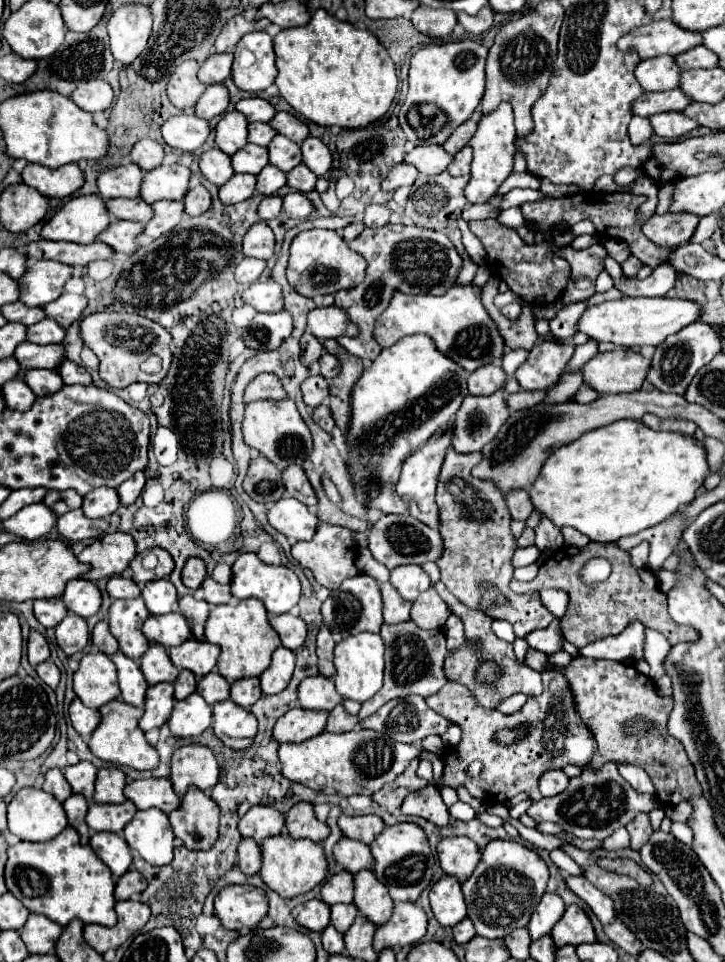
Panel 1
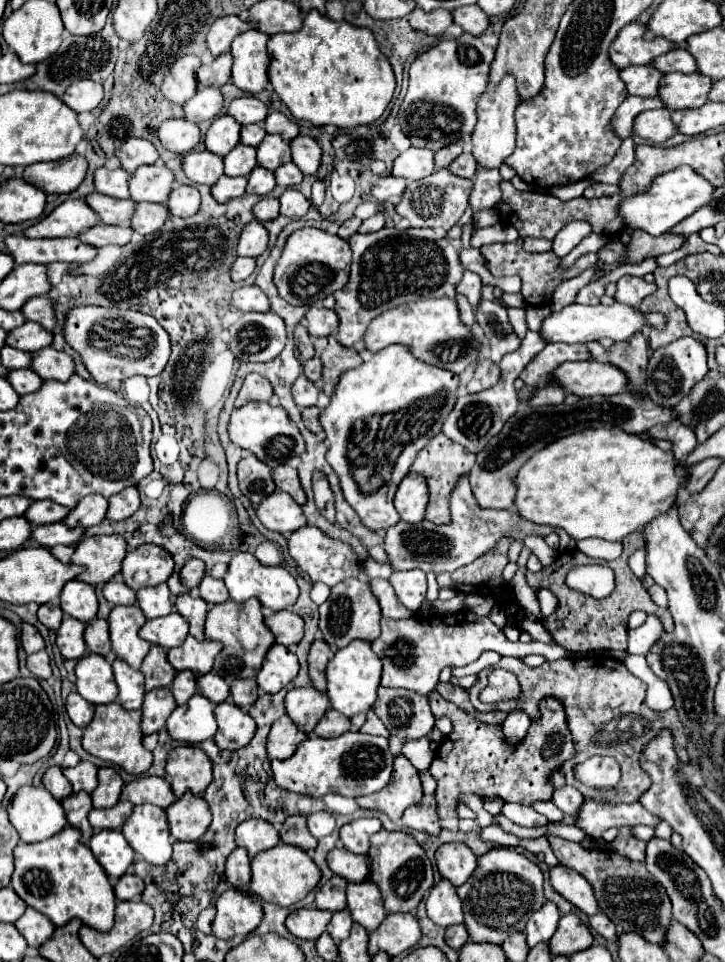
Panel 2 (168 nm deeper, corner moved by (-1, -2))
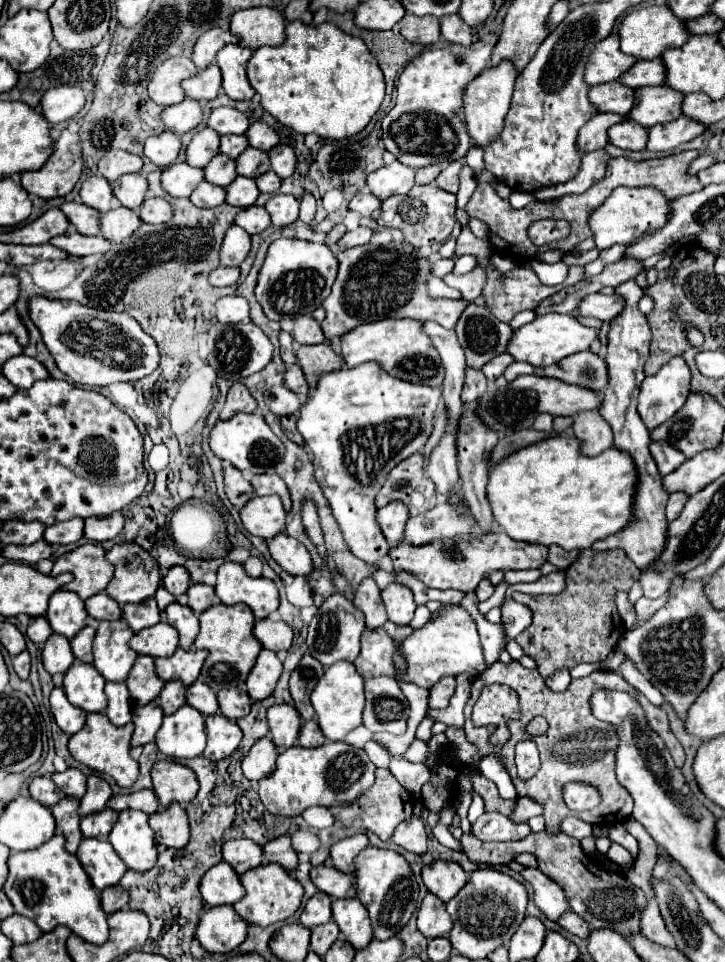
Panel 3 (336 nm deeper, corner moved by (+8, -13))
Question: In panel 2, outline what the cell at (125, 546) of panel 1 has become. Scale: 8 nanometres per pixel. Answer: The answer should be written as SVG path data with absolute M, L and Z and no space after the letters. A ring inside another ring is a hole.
M100 535L82 539L72 555L72 563L84 567L84 573L80 573L78 579L90 585L110 581L122 569L126 547L128 543L120 535Z

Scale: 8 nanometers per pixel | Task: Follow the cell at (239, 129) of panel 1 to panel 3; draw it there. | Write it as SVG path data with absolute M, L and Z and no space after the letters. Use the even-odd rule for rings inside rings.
M203 128L203 130L195 132L195 136L191 138L191 142L185 150L187 164L191 164L195 168L205 168L205 164L215 154L219 154L219 136L217 136L217 132L211 132L211 128Z

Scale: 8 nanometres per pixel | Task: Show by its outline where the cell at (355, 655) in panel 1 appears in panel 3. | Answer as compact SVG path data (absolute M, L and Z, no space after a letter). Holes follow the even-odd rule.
M347 662L333 664L325 670L323 678L311 692L311 704L317 712L317 722L319 722L321 732L325 734L325 738L343 740L347 732L351 732L353 728L357 728L361 724L361 712L363 712L363 704L365 704L363 678L359 676L359 672L355 670L353 664L347 664Z

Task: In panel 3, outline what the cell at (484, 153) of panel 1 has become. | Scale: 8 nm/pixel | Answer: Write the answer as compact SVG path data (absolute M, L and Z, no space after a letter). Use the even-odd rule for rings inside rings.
M501 60L497 66L485 68L475 80L471 80L465 88L463 102L465 102L465 120L467 120L467 130L473 140L473 144L487 146L495 136L499 136L499 128L503 126L503 118L509 110L511 104L511 94L513 94L513 84L517 78L517 70L511 60Z

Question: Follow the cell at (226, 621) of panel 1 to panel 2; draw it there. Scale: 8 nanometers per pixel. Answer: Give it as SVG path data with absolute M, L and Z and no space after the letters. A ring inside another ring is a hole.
M228 599L226 603L210 607L206 617L206 639L220 641L224 645L214 661L214 671L228 683L242 677L256 677L268 649L274 645L274 633L266 627L262 617L262 605L256 599L248 599L244 603L234 603Z

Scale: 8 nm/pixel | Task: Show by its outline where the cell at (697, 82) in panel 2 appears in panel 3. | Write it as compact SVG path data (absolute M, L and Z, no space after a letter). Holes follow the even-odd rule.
M663 86L637 88L635 104L627 114L627 120L633 120L647 128L661 122L671 122L681 116L679 100L683 100L683 96L679 96L677 92L671 92L671 88L663 88Z

